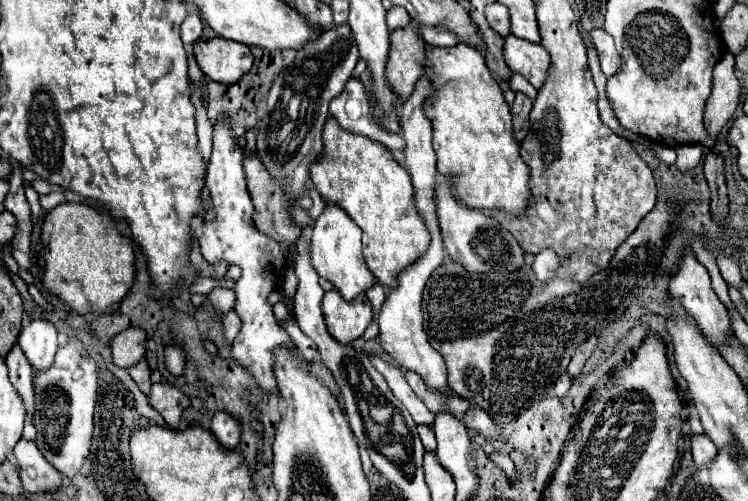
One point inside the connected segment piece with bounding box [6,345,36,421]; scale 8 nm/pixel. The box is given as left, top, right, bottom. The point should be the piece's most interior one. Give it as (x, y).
(19, 369)

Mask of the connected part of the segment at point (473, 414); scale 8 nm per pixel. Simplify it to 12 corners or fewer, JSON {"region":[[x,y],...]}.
{"region":[[480,407],[468,411],[464,423],[496,439],[496,423]]}

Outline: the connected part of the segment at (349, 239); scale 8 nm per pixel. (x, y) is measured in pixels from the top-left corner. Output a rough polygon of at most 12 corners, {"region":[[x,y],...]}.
{"region":[[340,207],[314,221],[312,265],[346,301],[376,285]]}

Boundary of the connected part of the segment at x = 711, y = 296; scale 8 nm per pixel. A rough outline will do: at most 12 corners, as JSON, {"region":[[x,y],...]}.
{"region":[[686,251],[668,291],[718,345],[732,331],[708,271]]}

